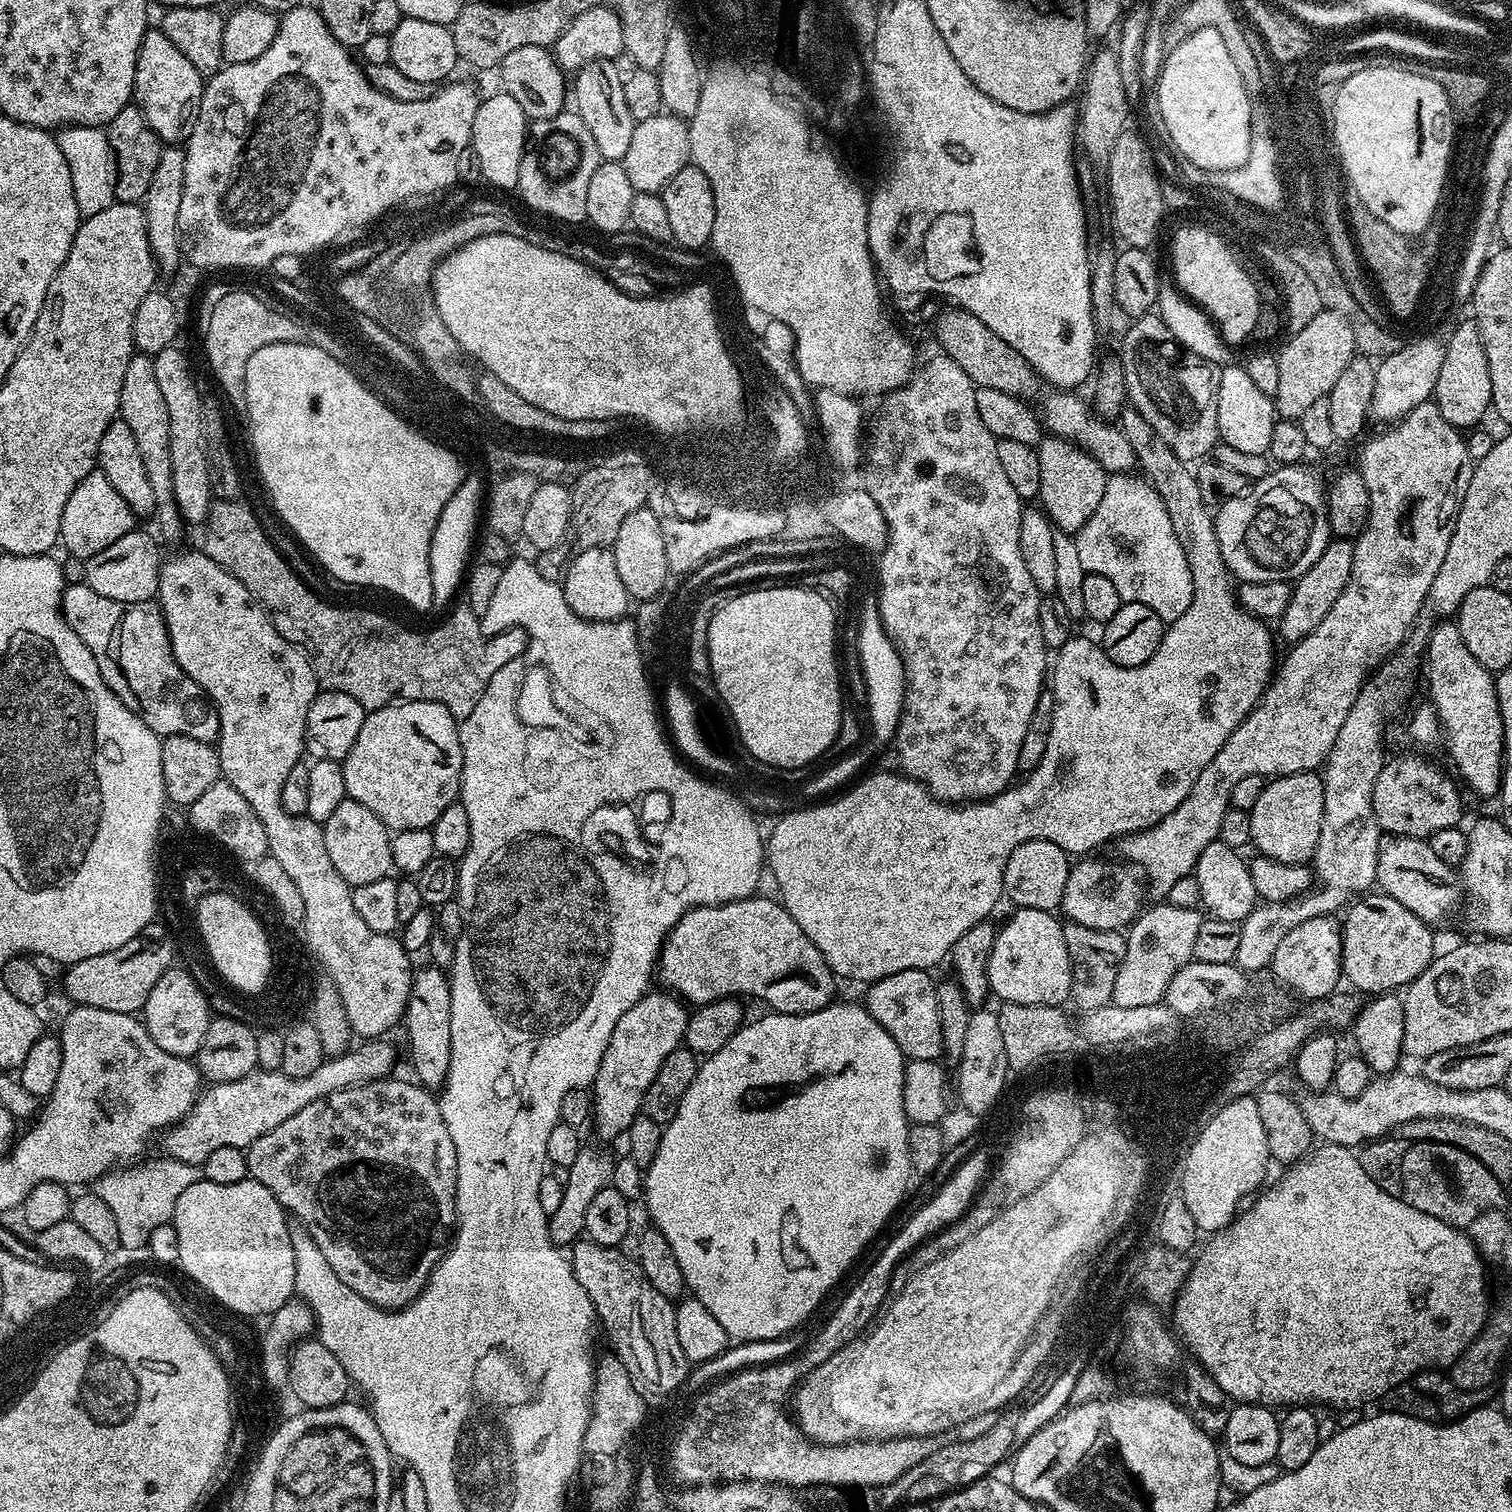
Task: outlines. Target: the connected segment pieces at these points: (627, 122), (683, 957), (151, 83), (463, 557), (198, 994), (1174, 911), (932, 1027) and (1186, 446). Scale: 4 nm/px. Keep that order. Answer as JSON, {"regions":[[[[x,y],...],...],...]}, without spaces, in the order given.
{"regions":[[[[595,60],[575,73],[570,84],[570,96],[576,99],[574,110],[586,122],[590,134],[594,134],[594,143],[598,146],[601,161],[623,161],[630,147],[630,134],[634,134],[636,121],[632,119],[630,109],[626,107],[624,93],[625,77],[620,76],[619,63],[616,60]]],[[[753,894],[744,900],[725,904],[711,904],[692,908],[668,931],[660,949],[658,980],[667,991],[677,995],[692,1006],[709,1004],[711,1000],[727,1000],[752,995],[754,999],[769,1004],[772,1012],[806,1014],[817,1012],[833,1003],[837,977],[822,958],[818,946],[806,938],[802,926],[785,910],[779,899]]],[[[159,30],[144,33],[136,63],[136,91],[134,103],[142,110],[150,130],[168,146],[183,145],[198,122],[198,110],[202,106],[202,94],[206,80],[194,65]]],[[[476,472],[467,473],[464,476],[462,486],[456,488],[453,497],[450,498],[449,502],[446,502],[446,507],[442,510],[430,546],[430,578],[433,605],[435,607],[439,608],[439,606],[446,605],[459,586],[461,589],[471,561],[470,552],[472,550],[473,553],[476,544],[478,510],[480,508],[481,511],[483,498],[483,477],[480,478]]],[[[179,966],[169,968],[158,982],[154,982],[154,990],[150,990],[150,998],[146,998],[146,1006],[142,1009],[142,1023],[144,1029],[154,1038],[166,1054],[195,1057],[202,1046],[202,1038],[206,1038],[208,1029],[208,1000],[202,989],[196,985],[196,980],[188,972],[183,972]]],[[[1167,902],[1145,907],[1126,932],[1126,954],[1114,982],[1112,1003],[1118,1006],[1154,1006],[1161,1003],[1174,974],[1193,959],[1194,938],[1198,938],[1201,913]]],[[[922,968],[898,970],[898,974],[883,976],[869,983],[868,1013],[883,1026],[894,1042],[898,1042],[908,1060],[940,1060],[944,1056],[942,1022],[938,1018],[937,981],[931,980]]],[[[1159,314],[1135,317],[1118,345],[1126,378],[1127,403],[1150,422],[1152,429],[1171,446],[1178,459],[1203,461],[1220,440],[1216,395],[1221,365],[1211,364],[1206,358],[1187,352],[1172,337]]]]}

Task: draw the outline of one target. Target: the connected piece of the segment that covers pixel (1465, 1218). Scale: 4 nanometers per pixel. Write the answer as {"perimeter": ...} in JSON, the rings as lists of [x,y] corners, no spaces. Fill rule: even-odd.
{"perimeter":[[[1412,1142],[1402,1161],[1403,1200],[1414,1206],[1414,1210],[1422,1210],[1422,1214],[1430,1214],[1461,1230],[1471,1229],[1485,1212],[1501,1207],[1504,1188],[1500,1184],[1503,1184],[1501,1177],[1486,1170],[1478,1158],[1442,1142]]]}

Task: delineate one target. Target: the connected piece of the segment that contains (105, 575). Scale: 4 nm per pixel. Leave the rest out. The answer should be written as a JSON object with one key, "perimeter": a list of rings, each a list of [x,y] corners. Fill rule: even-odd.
{"perimeter":[[[133,530],[118,538],[114,546],[106,546],[106,550],[101,550],[99,554],[94,554],[94,558],[84,561],[84,583],[98,590],[102,598],[114,598],[114,602],[142,602],[153,599],[159,593],[162,555],[160,556],[160,548],[156,545],[157,537],[140,531]]]}

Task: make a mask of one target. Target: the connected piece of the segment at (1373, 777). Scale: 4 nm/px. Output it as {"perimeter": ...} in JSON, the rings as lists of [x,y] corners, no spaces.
{"perimeter":[[[1392,658],[1381,664],[1375,675],[1365,683],[1354,706],[1350,706],[1350,714],[1346,714],[1346,723],[1342,725],[1342,730],[1338,730],[1338,739],[1334,741],[1334,746],[1323,765],[1322,830],[1318,834],[1316,853],[1310,861],[1318,887],[1298,900],[1287,900],[1281,904],[1261,903],[1242,921],[1238,954],[1234,963],[1246,974],[1253,974],[1252,972],[1258,971],[1259,968],[1267,969],[1274,958],[1278,942],[1281,942],[1294,926],[1299,926],[1310,918],[1339,913],[1349,901],[1367,893],[1371,889],[1368,887],[1376,884],[1382,833],[1378,826],[1378,818],[1374,814],[1372,799],[1374,782],[1378,782],[1378,774],[1386,763],[1384,727],[1387,726],[1388,720],[1394,719],[1407,706],[1408,699],[1416,688],[1415,666],[1408,660],[1396,659]]]}

